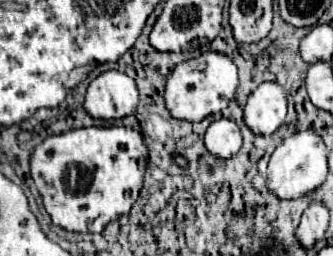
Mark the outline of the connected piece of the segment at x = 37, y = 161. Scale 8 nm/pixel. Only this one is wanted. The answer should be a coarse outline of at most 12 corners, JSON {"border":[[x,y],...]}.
{"border":[[91,126],[45,138],[31,178],[55,226],[131,210],[147,146]]}

